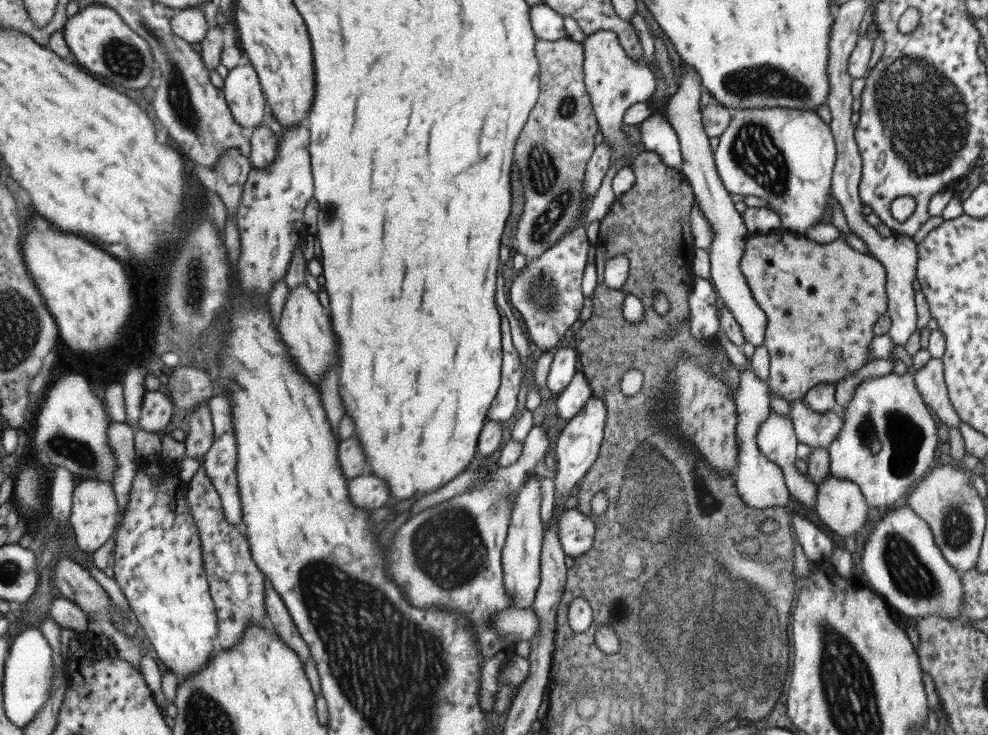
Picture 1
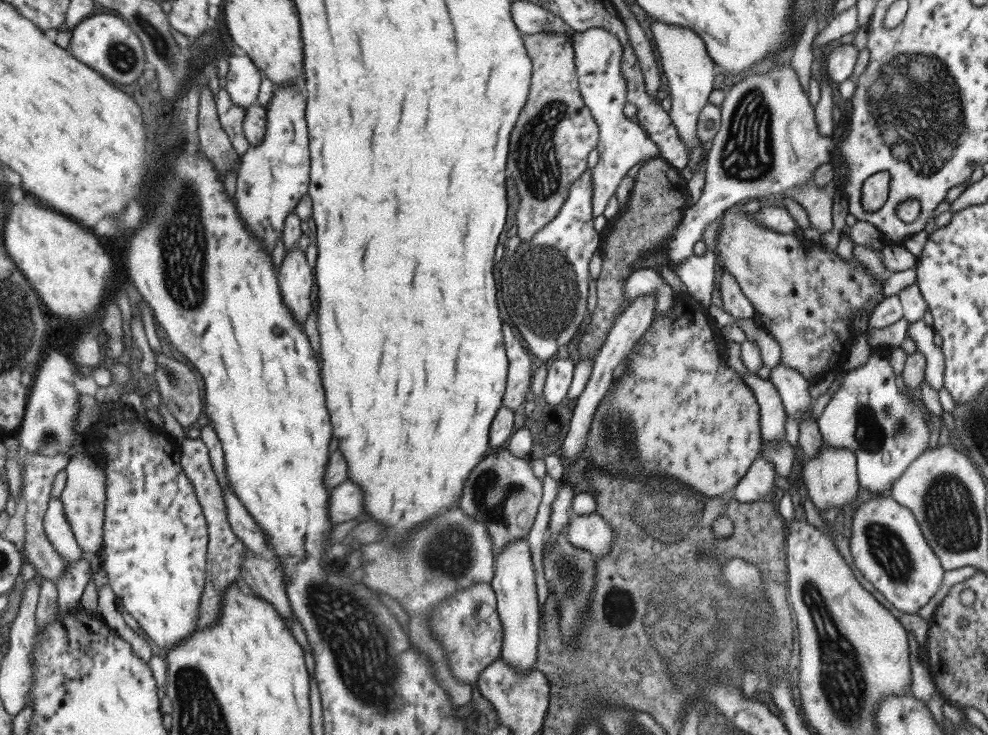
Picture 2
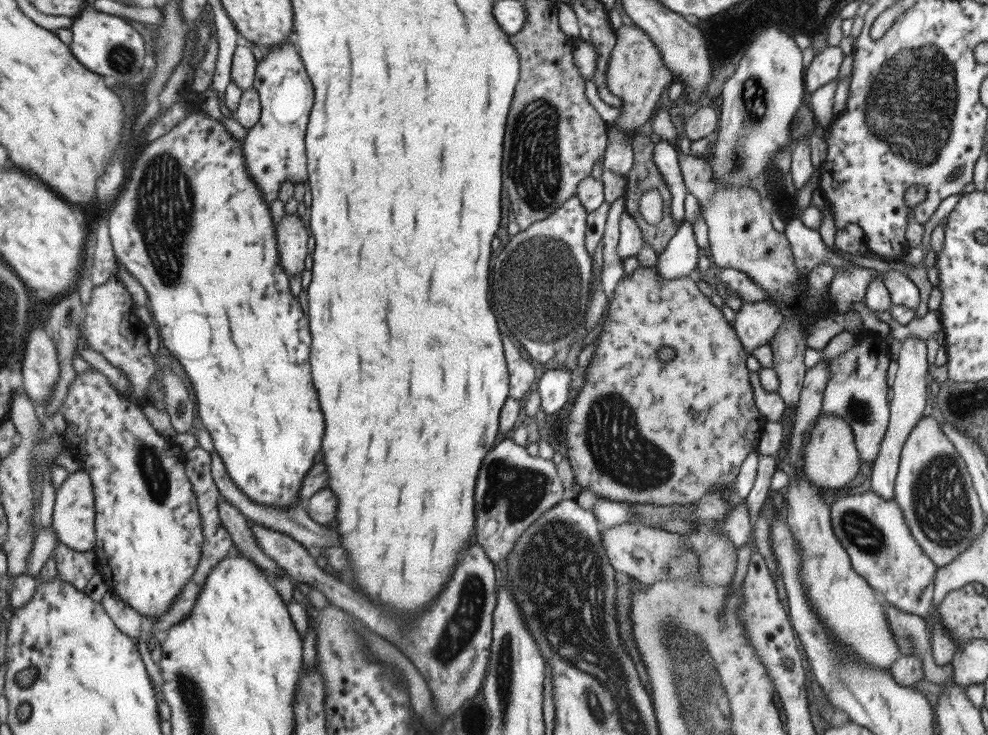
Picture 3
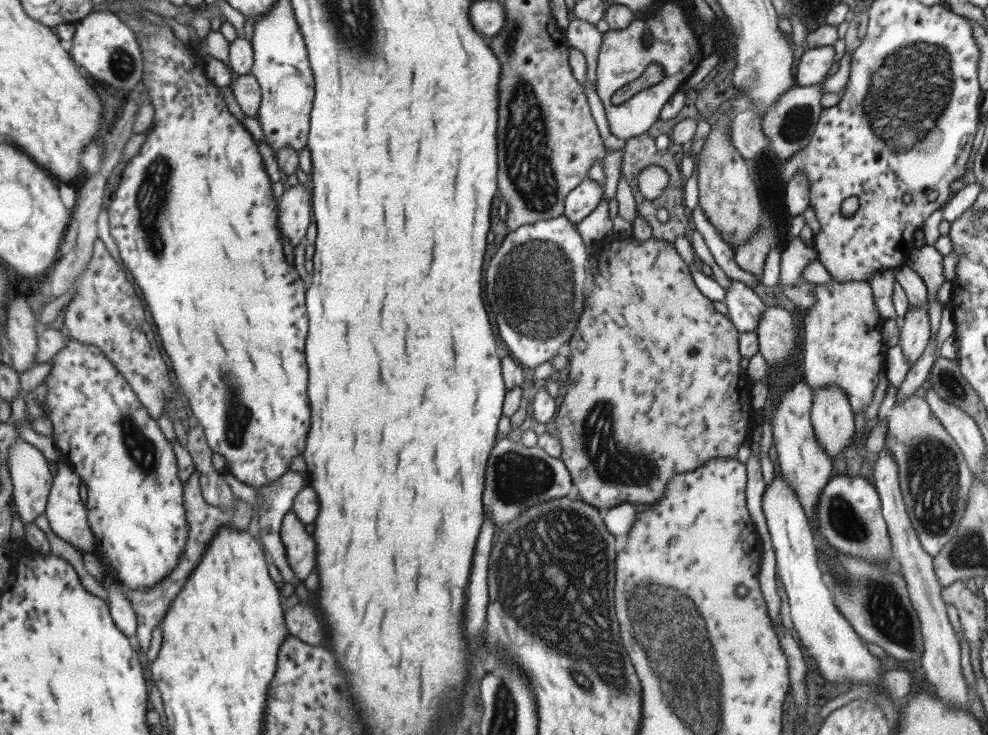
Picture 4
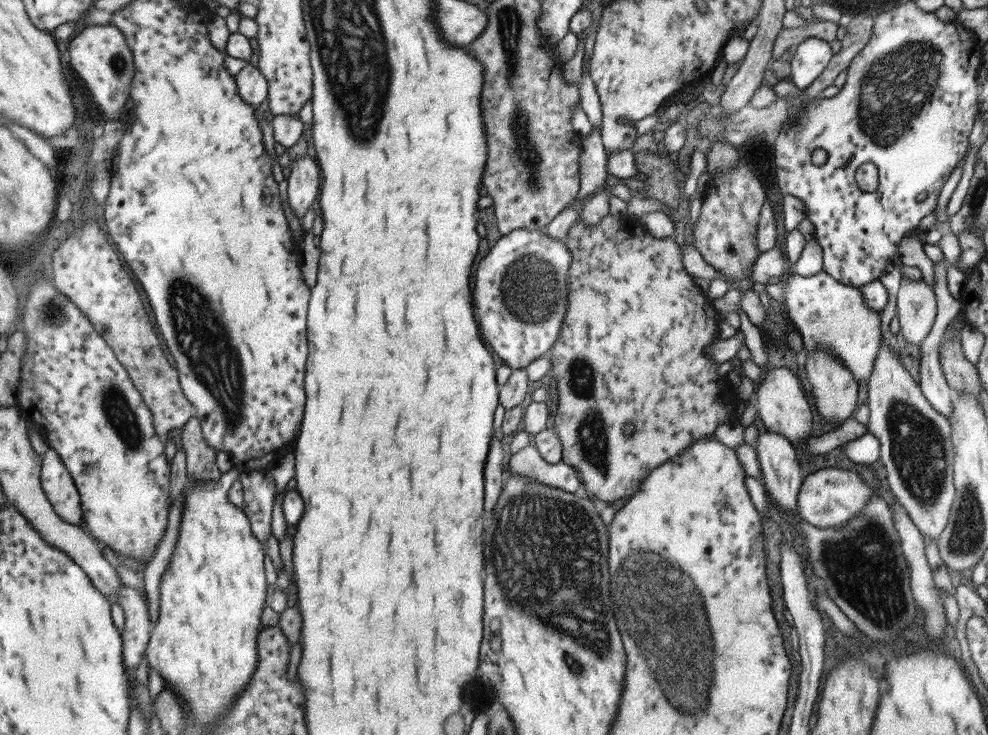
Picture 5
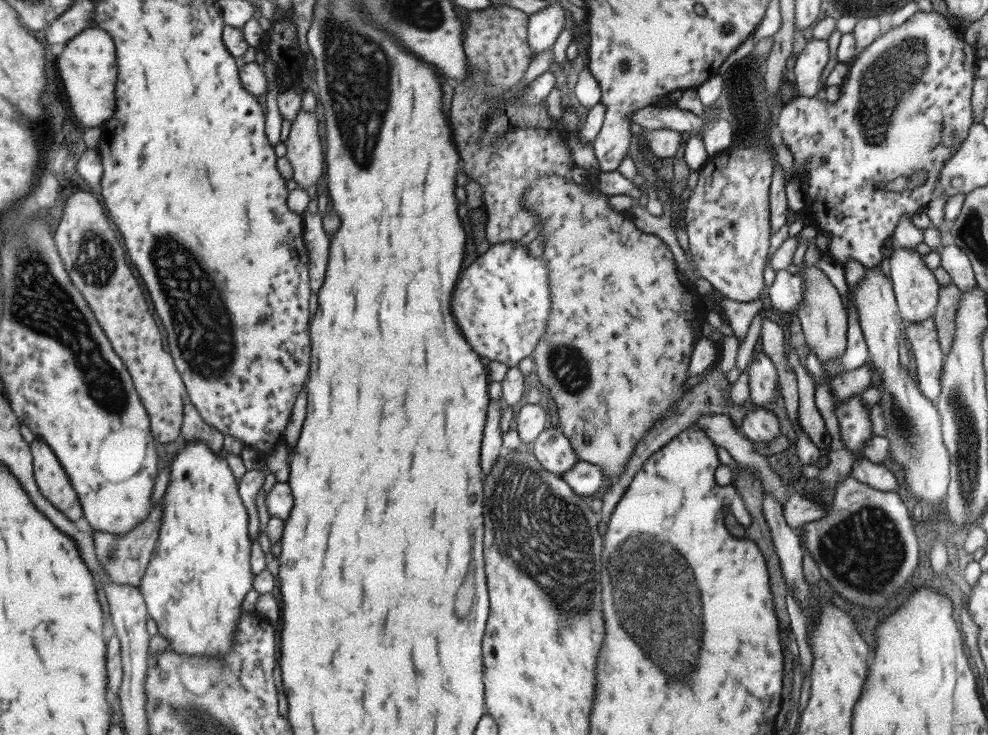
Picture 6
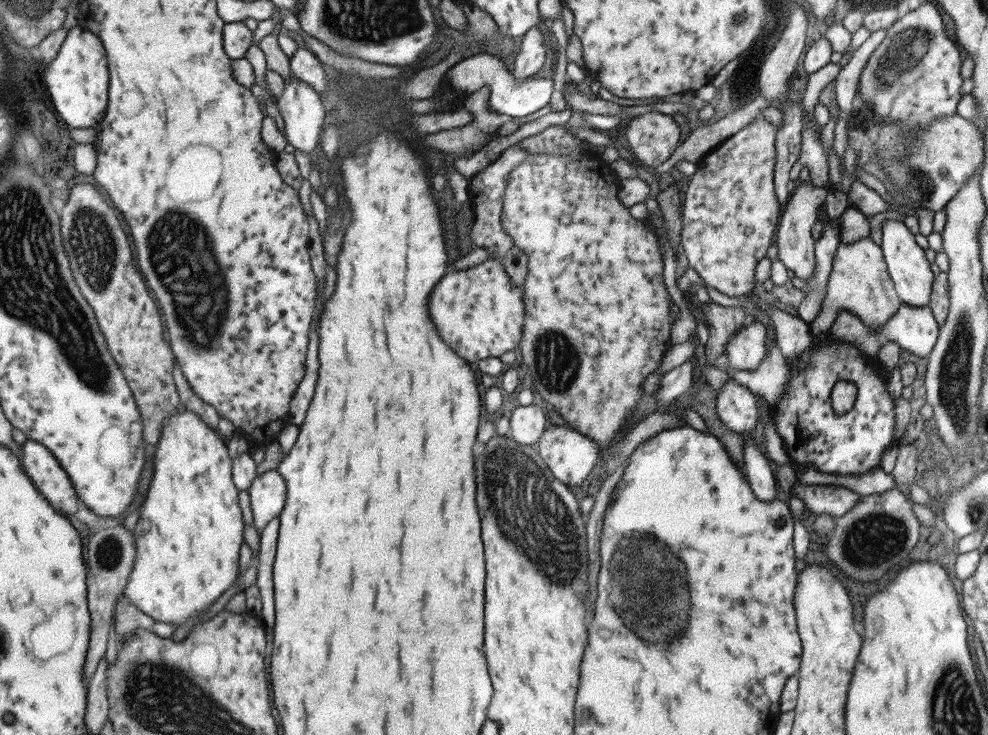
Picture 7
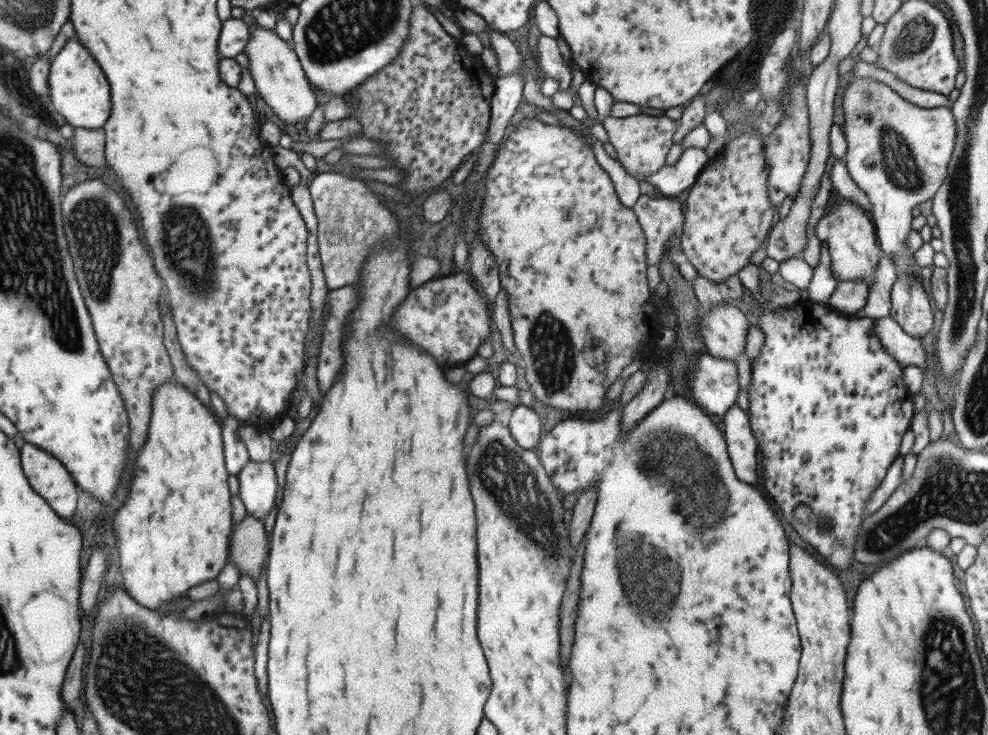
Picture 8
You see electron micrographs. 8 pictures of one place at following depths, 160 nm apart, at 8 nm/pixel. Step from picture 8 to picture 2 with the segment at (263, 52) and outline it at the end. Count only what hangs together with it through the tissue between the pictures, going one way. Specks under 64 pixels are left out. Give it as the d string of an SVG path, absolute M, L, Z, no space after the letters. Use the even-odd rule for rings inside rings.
M299 248L285 252L276 279L283 306L292 312L303 329L307 313L315 312L314 277L313 270L306 264L305 254Z

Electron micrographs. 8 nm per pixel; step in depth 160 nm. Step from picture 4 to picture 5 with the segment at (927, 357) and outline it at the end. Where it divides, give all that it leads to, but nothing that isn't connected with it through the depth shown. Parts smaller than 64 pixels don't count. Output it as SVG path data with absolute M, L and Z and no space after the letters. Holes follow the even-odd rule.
M915 235L902 238L896 247L897 261L900 265L918 268L921 270L921 280L931 288L934 287L932 263L923 252L923 245Z

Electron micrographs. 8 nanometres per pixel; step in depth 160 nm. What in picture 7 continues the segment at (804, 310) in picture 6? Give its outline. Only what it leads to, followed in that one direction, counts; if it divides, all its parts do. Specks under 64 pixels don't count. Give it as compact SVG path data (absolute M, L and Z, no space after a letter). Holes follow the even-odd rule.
M797 180L787 204L780 212L776 226L774 238L775 248L777 248L776 260L780 261L786 270L791 270L793 276L804 281L809 281L809 278L813 276L815 241L811 238L811 227L818 221L817 208L823 204L826 191L823 187L815 186L811 180L807 182Z

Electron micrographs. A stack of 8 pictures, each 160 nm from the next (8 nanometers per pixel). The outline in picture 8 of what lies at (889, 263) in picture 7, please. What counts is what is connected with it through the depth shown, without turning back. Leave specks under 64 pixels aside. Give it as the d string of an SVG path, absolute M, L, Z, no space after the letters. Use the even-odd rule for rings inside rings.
M871 77L853 79L844 90L841 108L843 110L843 134L846 151L845 168L857 188L865 193L871 204L870 219L873 220L875 238L881 254L889 256L892 273L905 274L921 286L921 275L915 254L905 249L905 238L909 234L911 210L928 198L932 198L941 186L948 169L955 140L955 123L949 107L922 108L909 103L885 84Z

